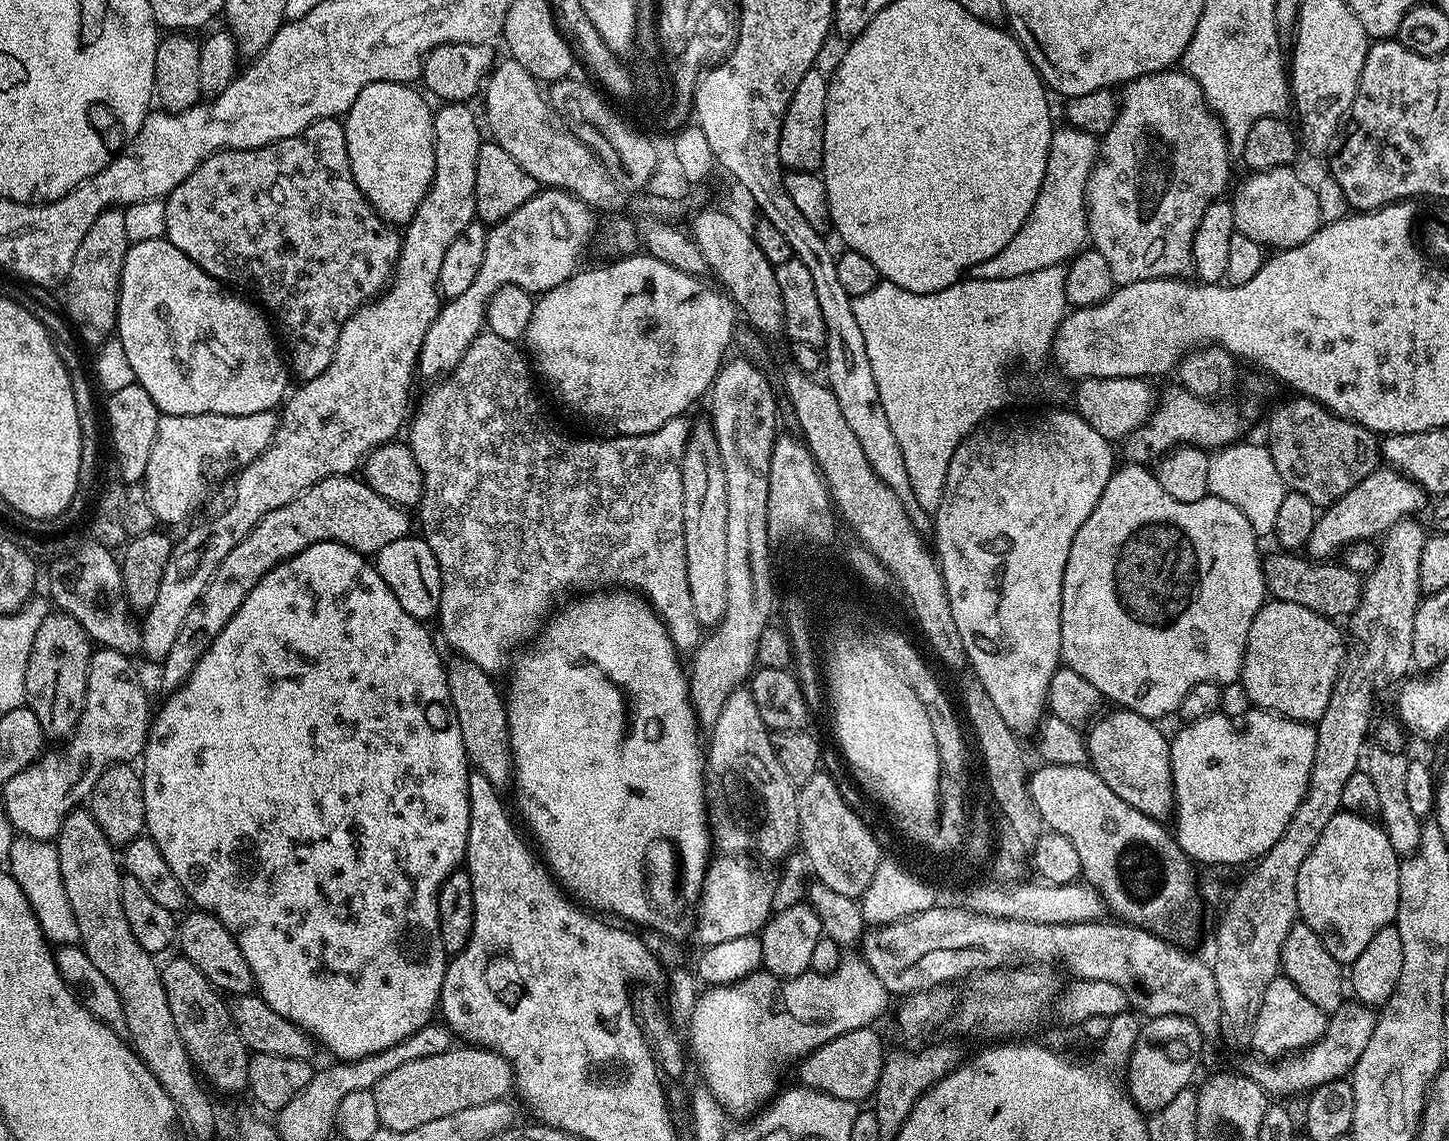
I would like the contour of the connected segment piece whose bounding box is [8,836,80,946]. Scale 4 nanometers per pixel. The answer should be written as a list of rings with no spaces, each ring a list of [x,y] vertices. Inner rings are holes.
[[[25,836],[15,837],[8,852],[8,871],[18,882],[19,888],[26,894],[27,900],[38,918],[43,934],[56,946],[79,943],[78,923],[74,918],[72,904],[60,872],[59,854],[51,841],[30,839]]]

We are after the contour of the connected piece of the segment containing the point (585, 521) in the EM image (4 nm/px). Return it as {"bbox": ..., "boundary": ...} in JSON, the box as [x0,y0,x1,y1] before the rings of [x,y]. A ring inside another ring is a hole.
{"bbox":[406,331,702,674],"boundary":[[[483,331],[480,335],[474,338],[474,342],[466,350],[466,354],[462,354],[462,362],[458,362],[458,366],[453,372],[447,373],[439,382],[433,383],[432,388],[424,396],[424,401],[420,406],[411,413],[410,423],[406,428],[406,443],[412,449],[414,454],[414,462],[418,462],[418,470],[422,470],[422,478],[424,479],[424,496],[420,499],[418,505],[418,513],[420,512],[420,524],[424,527],[422,531],[423,539],[427,540],[430,550],[434,550],[434,558],[438,558],[438,570],[442,574],[442,594],[440,595],[440,610],[438,613],[438,621],[440,620],[440,628],[444,631],[444,636],[448,639],[450,647],[456,651],[463,659],[474,662],[481,668],[482,671],[489,674],[497,674],[508,664],[508,655],[511,654],[512,648],[516,648],[523,642],[527,636],[532,636],[544,624],[544,619],[548,616],[548,611],[555,606],[559,600],[567,598],[571,592],[583,593],[585,590],[592,590],[595,584],[608,584],[604,586],[627,586],[629,589],[635,590],[642,594],[643,599],[654,609],[657,616],[664,621],[664,627],[668,629],[669,636],[672,637],[672,644],[681,653],[688,652],[688,654],[695,653],[696,649],[702,643],[702,626],[696,621],[694,614],[694,602],[690,602],[690,586],[686,582],[686,550],[684,549],[684,527],[682,526],[682,470],[680,463],[684,457],[684,447],[688,441],[688,433],[690,431],[690,424],[684,416],[675,416],[670,422],[666,422],[658,430],[654,430],[650,434],[638,434],[637,436],[613,436],[609,435],[607,438],[600,438],[604,440],[575,440],[572,436],[567,436],[564,432],[559,432],[554,425],[548,421],[548,416],[544,413],[544,408],[540,405],[540,400],[536,397],[536,388],[532,385],[534,381],[534,372],[530,367],[529,361],[526,359],[525,353],[520,352],[515,343],[506,338],[498,338],[498,334],[490,331]]]}

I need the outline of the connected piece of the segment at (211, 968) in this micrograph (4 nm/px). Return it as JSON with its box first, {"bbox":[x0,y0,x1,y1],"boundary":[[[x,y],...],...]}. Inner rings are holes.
{"bbox":[178,910,256,998],"boundary":[[[192,910],[183,919],[178,924],[179,955],[194,962],[194,966],[198,966],[198,970],[202,970],[202,974],[206,974],[208,981],[219,988],[221,993],[232,998],[249,995],[256,987],[254,974],[250,974],[250,966],[247,965],[246,958],[242,958],[242,950],[238,950],[238,942],[230,930],[222,926],[217,916],[208,912]]]}

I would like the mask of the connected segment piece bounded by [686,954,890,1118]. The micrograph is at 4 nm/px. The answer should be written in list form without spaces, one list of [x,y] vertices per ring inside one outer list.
[[[841,955],[840,965],[834,972],[809,970],[801,976],[781,978],[767,970],[757,970],[735,983],[705,987],[697,995],[686,1025],[686,1040],[691,1055],[692,1052],[696,1055],[699,1079],[708,1087],[710,1094],[714,1094],[725,1113],[732,1115],[733,1112],[740,1116],[736,1118],[748,1118],[759,1113],[781,1087],[780,1068],[787,1064],[795,1065],[828,1040],[877,1023],[875,1020],[883,1014],[890,1001],[890,993],[884,989],[882,982],[878,982],[878,974],[870,970],[863,955],[855,955]]]

